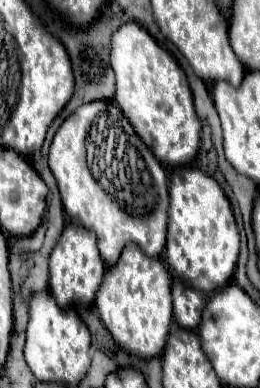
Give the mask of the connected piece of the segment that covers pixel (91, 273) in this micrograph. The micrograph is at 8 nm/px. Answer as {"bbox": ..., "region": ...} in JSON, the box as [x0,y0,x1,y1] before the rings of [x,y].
{"bbox":[49,223,105,309],"region":[[[69,223],[49,255],[49,291],[55,297],[57,305],[61,309],[91,305],[101,285],[103,273],[105,273],[105,263],[99,257],[97,239],[93,239],[93,231],[77,223]]]}

